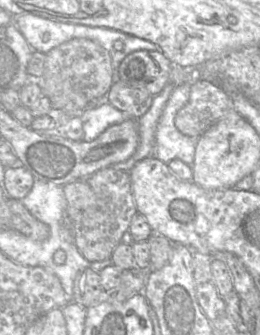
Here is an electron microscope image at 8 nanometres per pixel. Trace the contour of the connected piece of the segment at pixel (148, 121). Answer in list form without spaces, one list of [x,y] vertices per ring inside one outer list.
[[[184,82],[178,86],[167,83],[162,91],[152,99],[149,110],[137,118],[139,144],[135,153],[126,161],[116,163],[110,167],[129,172],[140,160],[153,156],[164,163],[179,159],[192,166],[198,138],[183,135],[175,126],[177,112],[187,103],[191,90],[191,82]]]

